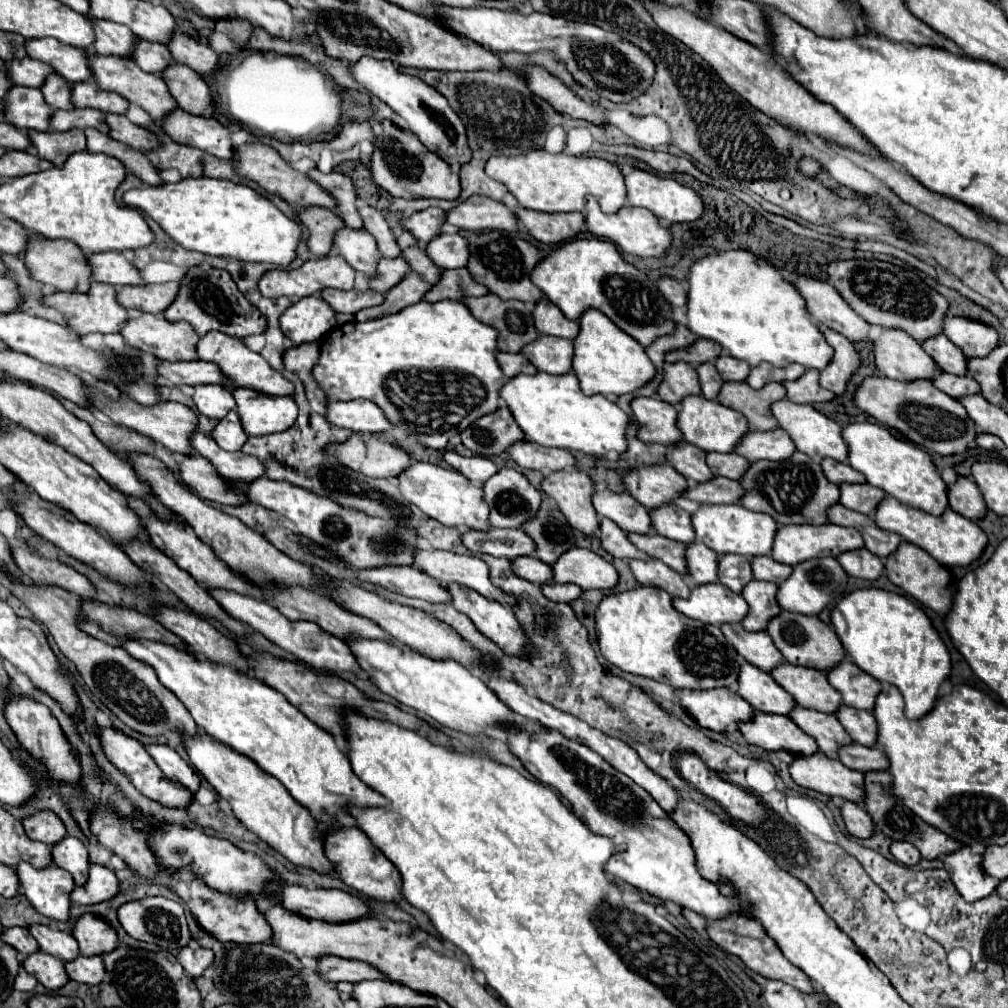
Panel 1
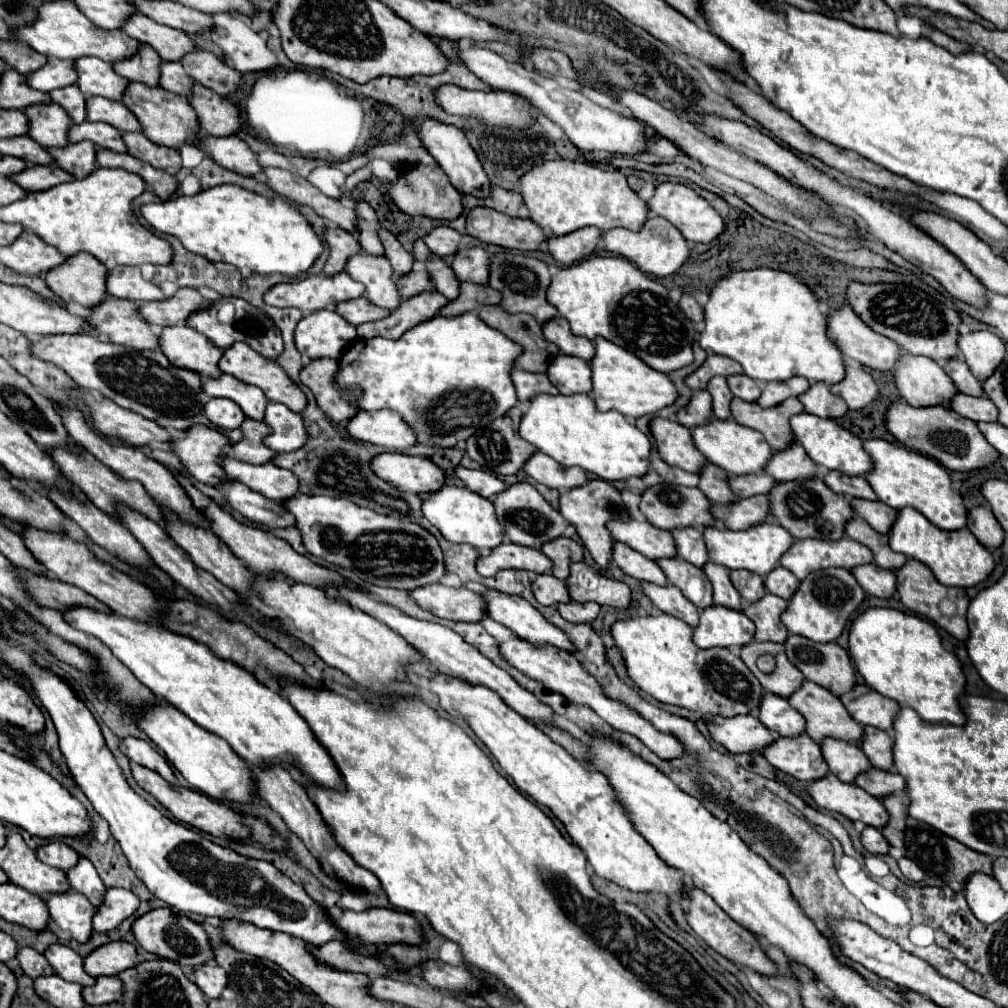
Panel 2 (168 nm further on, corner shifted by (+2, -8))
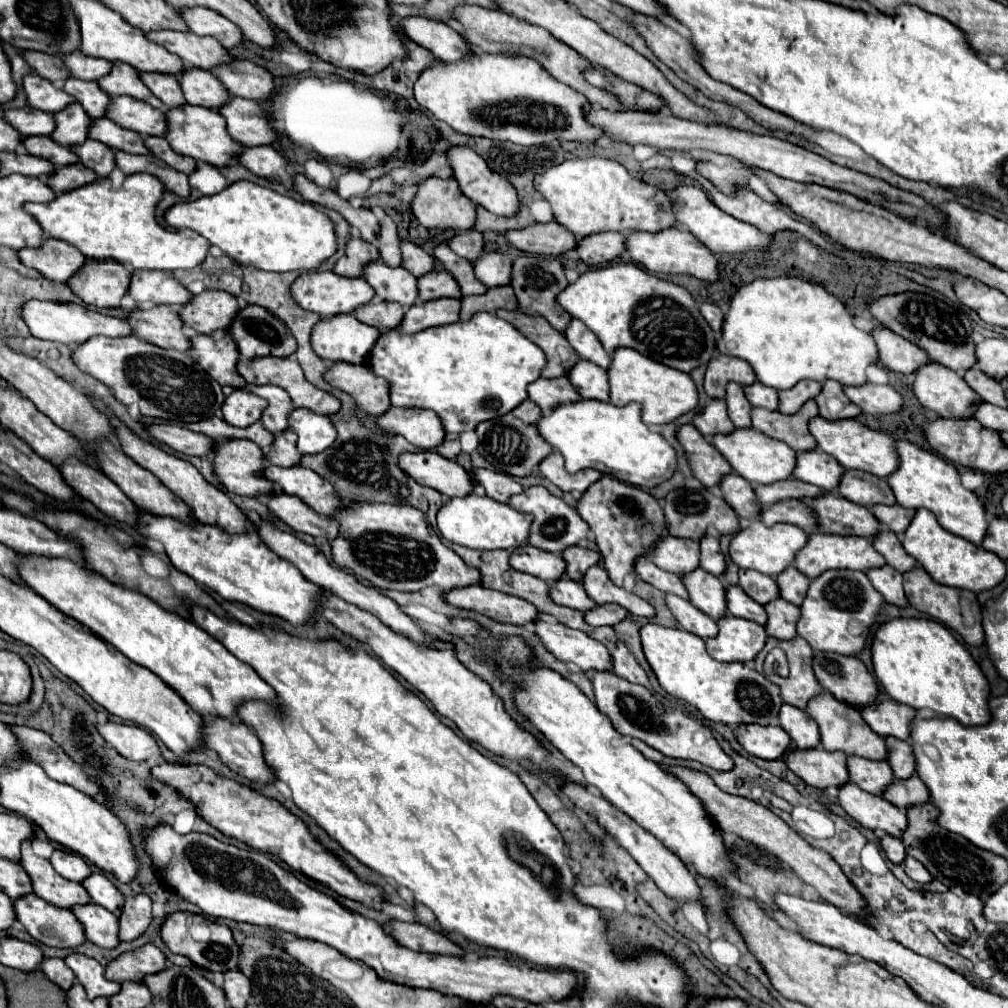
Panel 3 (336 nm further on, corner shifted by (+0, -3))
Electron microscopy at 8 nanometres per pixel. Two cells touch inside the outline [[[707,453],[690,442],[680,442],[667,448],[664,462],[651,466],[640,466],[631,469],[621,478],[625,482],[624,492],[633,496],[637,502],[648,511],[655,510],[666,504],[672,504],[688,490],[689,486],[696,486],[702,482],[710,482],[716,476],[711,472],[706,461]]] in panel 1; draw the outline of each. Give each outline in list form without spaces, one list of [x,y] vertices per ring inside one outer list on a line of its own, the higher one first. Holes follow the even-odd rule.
[[[683,441],[673,447],[668,447],[664,460],[687,479],[689,486],[696,486],[716,478],[707,466],[706,457],[707,453],[704,450]]]
[[[665,460],[651,466],[635,467],[620,482],[625,482],[624,492],[648,511],[674,503],[689,487],[687,479]]]

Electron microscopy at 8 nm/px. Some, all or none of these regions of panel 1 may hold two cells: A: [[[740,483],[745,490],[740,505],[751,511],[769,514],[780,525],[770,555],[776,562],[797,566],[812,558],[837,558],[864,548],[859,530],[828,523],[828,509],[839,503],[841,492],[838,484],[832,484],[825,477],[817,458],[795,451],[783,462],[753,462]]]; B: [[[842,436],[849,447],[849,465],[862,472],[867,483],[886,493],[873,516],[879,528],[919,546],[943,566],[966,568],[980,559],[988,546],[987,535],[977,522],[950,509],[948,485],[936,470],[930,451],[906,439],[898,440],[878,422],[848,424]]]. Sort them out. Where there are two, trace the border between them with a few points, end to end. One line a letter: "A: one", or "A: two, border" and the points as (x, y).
A: two, border (827, 523), (803, 523), (780, 525)
B: two, border (886, 495), (892, 495), (905, 504), (910, 504), (937, 516), (947, 508), (949, 509)

